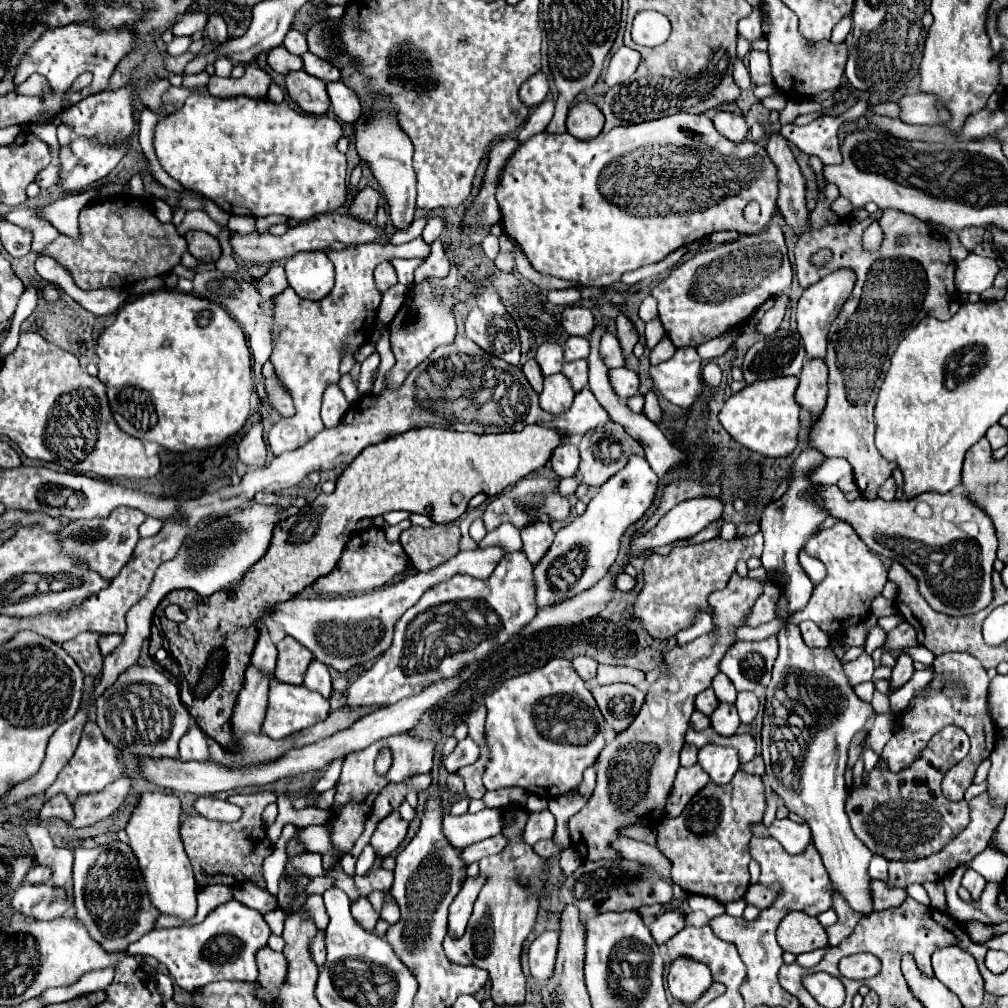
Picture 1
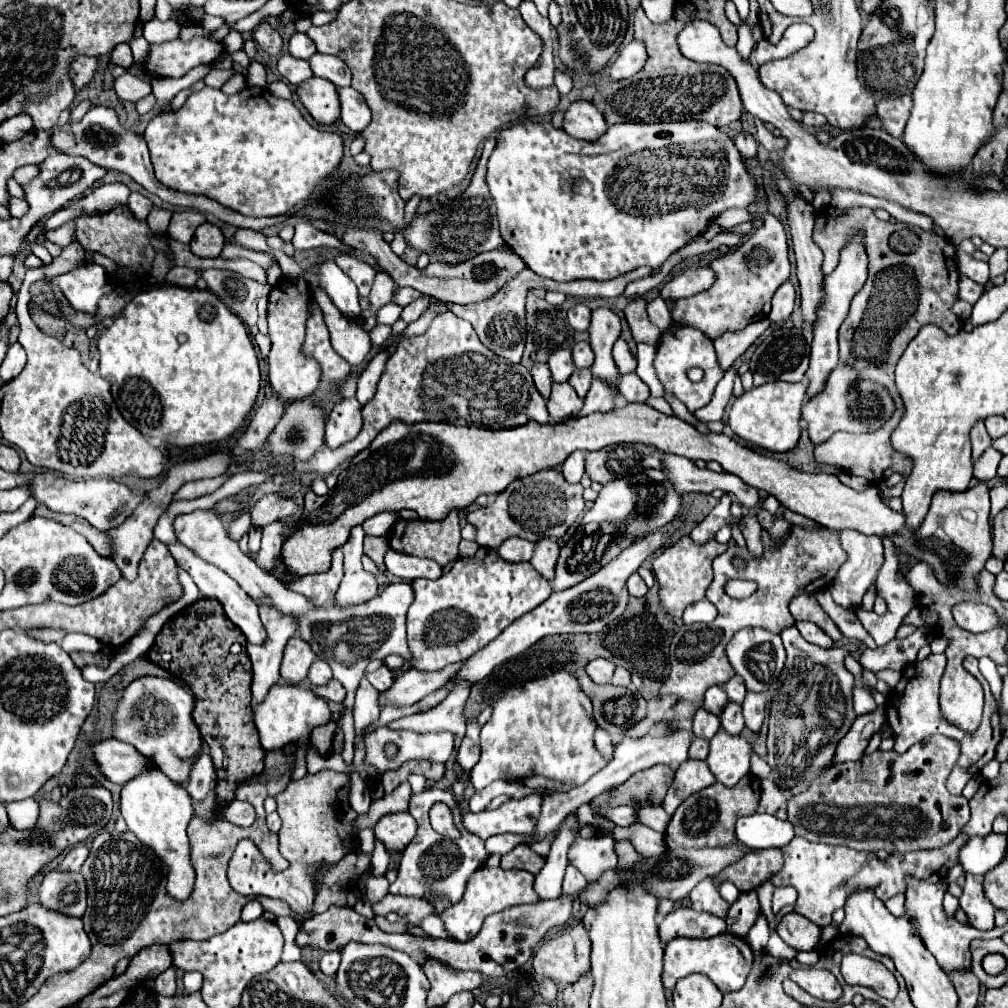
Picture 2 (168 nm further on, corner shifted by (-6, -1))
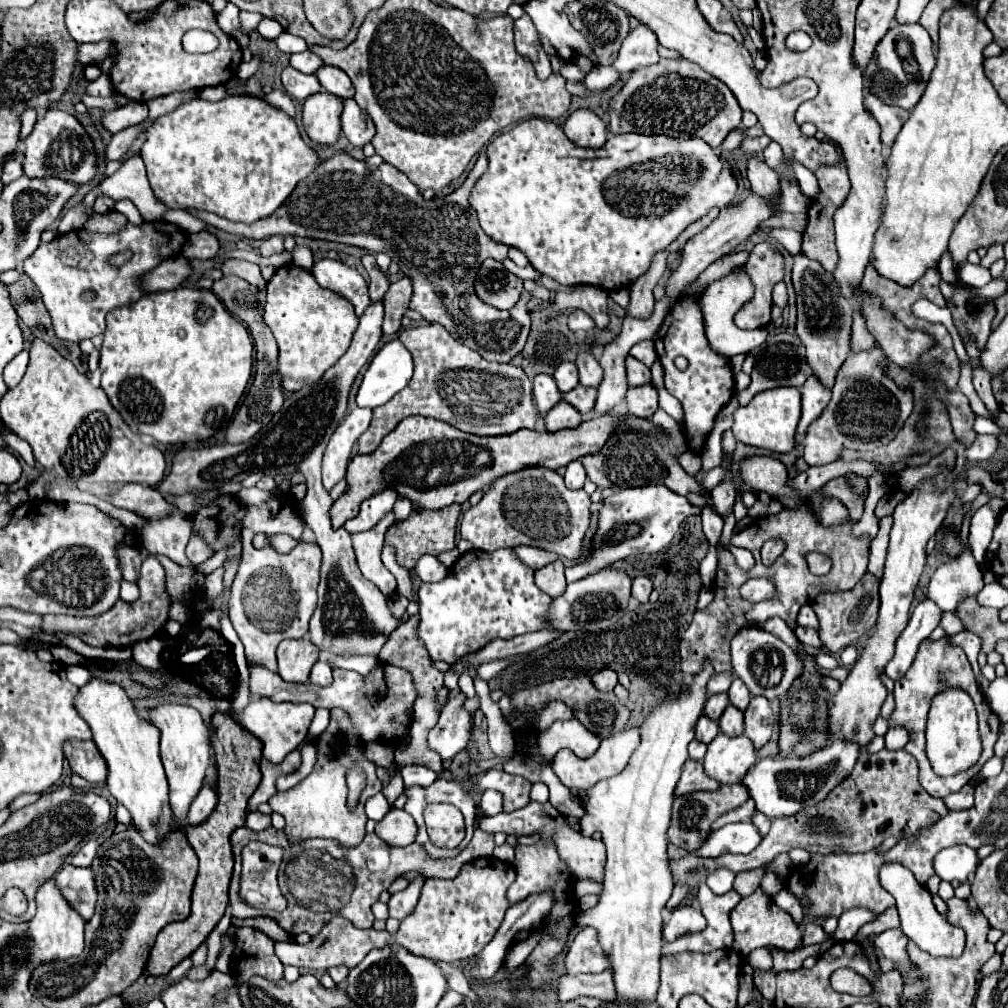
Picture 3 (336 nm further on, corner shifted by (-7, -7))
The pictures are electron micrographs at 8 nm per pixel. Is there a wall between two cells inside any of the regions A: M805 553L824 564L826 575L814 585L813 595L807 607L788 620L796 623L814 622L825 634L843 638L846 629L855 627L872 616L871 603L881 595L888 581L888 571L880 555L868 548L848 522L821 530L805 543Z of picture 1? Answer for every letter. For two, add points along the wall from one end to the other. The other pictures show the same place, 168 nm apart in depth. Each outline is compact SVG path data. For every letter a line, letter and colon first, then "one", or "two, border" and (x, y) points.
A: one

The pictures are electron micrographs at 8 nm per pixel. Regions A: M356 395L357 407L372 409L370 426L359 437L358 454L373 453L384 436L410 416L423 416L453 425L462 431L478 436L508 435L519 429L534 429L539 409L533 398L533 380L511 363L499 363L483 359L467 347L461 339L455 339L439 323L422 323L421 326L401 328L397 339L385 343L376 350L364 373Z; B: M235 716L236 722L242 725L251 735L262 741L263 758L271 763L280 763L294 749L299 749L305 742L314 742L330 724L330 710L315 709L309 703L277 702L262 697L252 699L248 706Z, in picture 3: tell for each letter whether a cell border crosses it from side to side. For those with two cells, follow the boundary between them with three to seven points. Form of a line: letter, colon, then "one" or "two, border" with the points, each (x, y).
A: two, border (398, 338), (411, 356), (412, 376), (400, 390), (373, 410)
B: two, border (315, 709), (306, 734), (306, 740)

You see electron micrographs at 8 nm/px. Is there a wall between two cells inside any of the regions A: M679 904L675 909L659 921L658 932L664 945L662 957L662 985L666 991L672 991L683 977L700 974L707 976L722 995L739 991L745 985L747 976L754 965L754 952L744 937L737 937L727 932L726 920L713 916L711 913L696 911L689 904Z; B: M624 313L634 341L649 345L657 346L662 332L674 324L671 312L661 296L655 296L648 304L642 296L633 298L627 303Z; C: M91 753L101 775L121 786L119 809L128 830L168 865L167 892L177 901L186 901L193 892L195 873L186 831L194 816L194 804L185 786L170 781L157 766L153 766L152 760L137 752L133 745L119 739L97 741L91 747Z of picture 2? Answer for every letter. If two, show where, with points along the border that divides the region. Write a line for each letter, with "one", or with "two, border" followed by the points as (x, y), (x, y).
A: two, border (726, 932), (706, 937), (676, 936), (664, 946)
B: two, border (647, 304), (645, 310), (648, 318), (661, 332)
C: two, border (152, 765), (130, 777), (121, 786)

